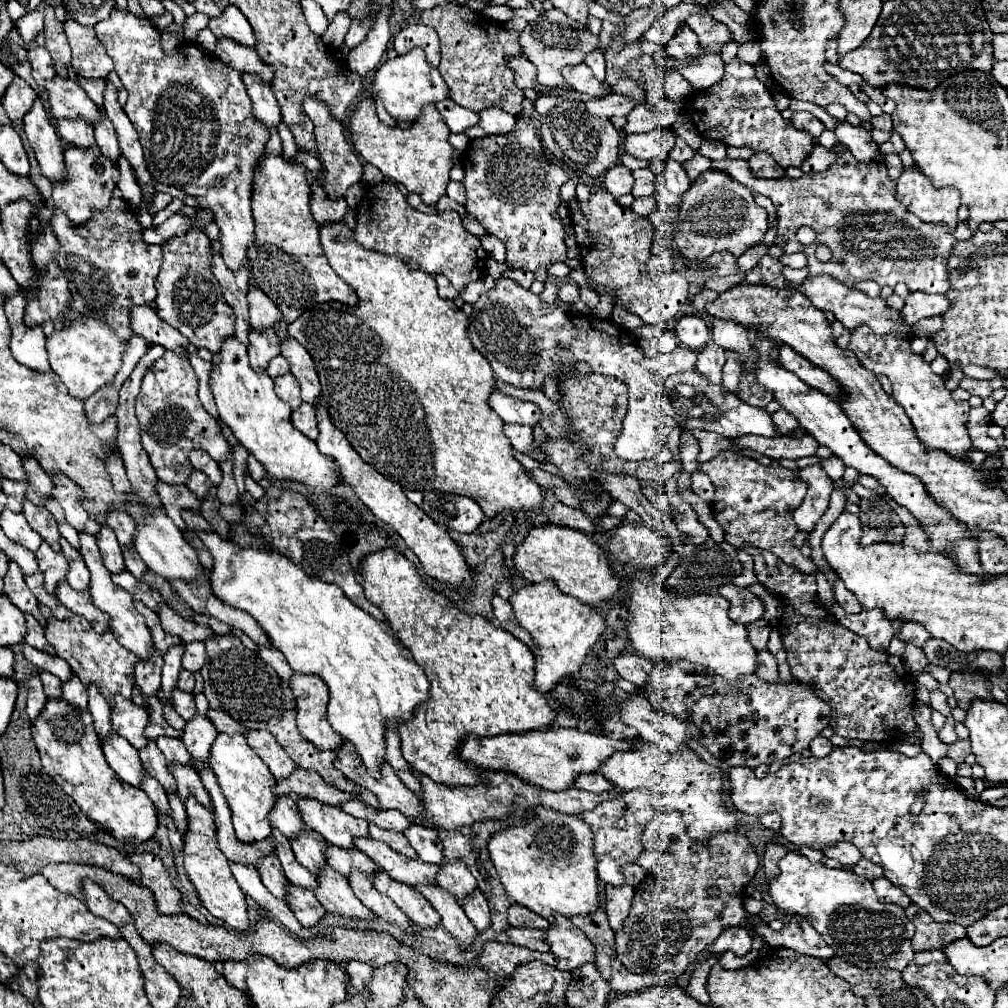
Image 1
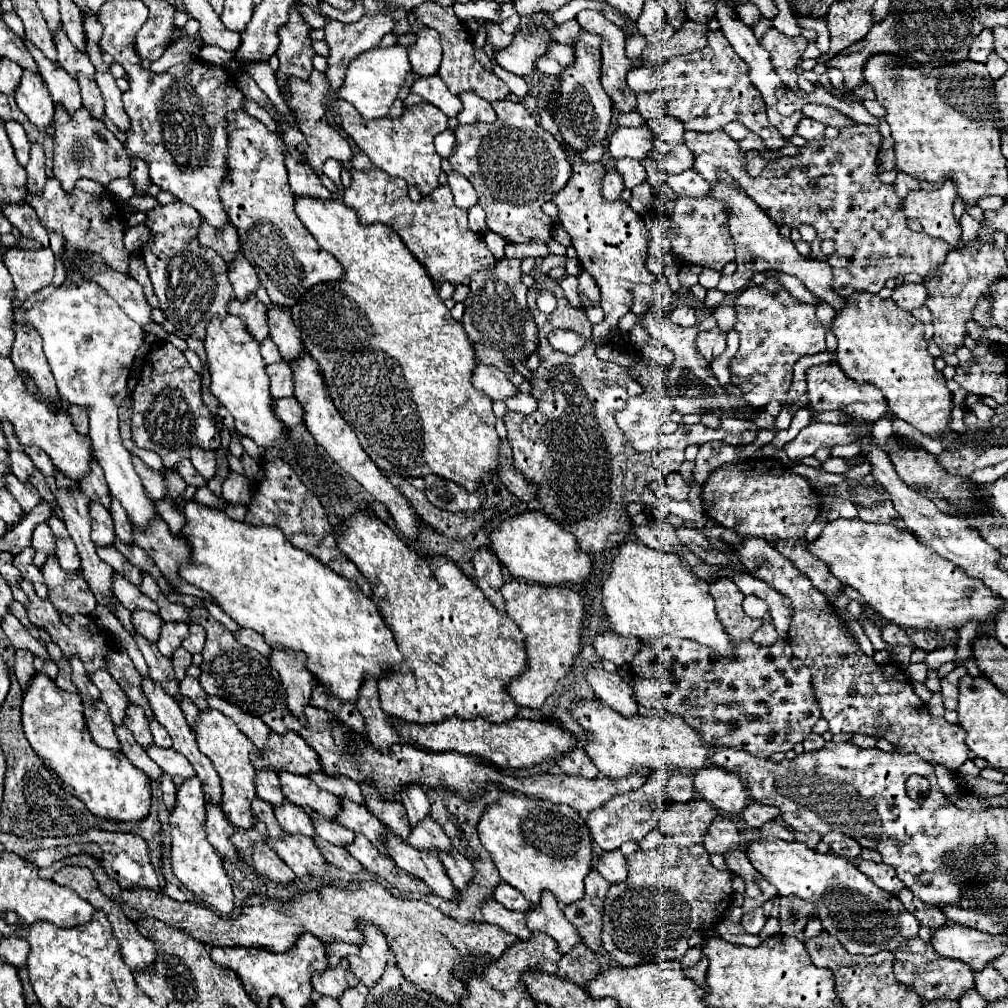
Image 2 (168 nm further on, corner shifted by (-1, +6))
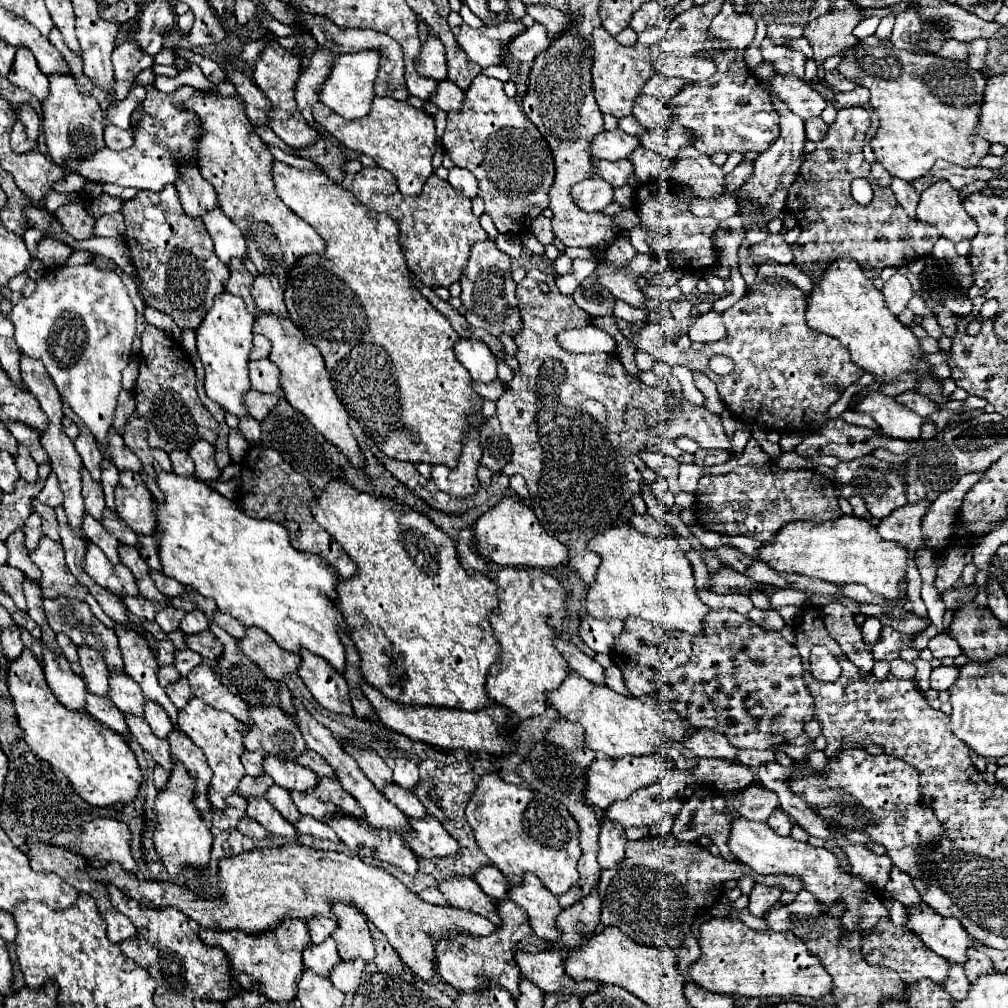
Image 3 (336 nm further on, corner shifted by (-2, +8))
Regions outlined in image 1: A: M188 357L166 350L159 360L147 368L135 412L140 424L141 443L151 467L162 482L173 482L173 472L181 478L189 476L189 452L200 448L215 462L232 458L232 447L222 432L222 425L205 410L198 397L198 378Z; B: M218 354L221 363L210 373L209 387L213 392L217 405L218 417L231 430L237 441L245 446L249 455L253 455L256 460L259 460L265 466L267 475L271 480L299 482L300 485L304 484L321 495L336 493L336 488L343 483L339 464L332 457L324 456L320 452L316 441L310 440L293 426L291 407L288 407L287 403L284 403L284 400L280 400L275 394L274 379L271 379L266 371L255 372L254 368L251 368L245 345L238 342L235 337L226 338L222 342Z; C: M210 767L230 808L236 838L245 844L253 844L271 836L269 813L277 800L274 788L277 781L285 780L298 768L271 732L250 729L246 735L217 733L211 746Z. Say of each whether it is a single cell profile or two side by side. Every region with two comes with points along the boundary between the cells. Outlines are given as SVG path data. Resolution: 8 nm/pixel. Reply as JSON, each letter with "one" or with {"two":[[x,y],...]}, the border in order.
{"A":"one","B":"one","C":{"two":[[246,735],[248,745],[278,780]]}}

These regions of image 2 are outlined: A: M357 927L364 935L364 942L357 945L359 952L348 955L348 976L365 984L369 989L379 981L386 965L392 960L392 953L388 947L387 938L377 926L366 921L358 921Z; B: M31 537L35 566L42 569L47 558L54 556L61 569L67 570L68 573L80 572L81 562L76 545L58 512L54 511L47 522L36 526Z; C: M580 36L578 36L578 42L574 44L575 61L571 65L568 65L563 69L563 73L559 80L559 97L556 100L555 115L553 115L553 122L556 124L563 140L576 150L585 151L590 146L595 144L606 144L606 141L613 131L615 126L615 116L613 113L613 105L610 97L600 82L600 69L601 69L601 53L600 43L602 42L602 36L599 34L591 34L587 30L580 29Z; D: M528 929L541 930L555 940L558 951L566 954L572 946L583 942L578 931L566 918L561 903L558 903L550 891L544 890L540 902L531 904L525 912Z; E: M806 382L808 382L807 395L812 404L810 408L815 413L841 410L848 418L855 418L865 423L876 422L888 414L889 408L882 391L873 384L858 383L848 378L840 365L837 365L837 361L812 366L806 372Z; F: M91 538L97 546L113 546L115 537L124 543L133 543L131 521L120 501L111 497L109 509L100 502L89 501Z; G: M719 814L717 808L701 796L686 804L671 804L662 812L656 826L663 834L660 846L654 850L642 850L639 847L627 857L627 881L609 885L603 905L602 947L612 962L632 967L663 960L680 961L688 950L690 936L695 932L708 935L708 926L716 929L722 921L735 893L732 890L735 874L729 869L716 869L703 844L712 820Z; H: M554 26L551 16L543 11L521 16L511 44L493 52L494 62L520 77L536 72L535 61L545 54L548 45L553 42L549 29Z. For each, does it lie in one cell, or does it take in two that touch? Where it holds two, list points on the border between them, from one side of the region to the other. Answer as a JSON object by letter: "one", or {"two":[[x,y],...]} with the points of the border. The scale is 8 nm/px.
{"A":"one","B":{"two":[[47,522],[53,537],[54,555]]},"C":"one","D":"one","E":"one","F":{"two":[[109,509],[112,523],[116,536]]},"G":"one","H":"one"}

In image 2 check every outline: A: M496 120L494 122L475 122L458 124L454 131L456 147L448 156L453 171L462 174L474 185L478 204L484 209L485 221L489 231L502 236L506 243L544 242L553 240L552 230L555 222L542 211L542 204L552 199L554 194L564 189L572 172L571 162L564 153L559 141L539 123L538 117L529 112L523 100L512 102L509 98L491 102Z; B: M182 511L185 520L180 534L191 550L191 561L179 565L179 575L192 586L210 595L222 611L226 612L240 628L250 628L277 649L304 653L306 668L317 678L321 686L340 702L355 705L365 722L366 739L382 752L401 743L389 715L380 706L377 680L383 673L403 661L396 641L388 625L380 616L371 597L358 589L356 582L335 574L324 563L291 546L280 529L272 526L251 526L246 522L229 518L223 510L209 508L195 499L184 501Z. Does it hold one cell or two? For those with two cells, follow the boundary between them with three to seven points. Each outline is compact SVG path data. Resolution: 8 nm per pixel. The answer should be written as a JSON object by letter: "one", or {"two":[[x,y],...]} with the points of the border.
{"A":"one","B":{"two":[[376,680],[372,676],[366,676],[363,679],[359,686],[355,705]]}}

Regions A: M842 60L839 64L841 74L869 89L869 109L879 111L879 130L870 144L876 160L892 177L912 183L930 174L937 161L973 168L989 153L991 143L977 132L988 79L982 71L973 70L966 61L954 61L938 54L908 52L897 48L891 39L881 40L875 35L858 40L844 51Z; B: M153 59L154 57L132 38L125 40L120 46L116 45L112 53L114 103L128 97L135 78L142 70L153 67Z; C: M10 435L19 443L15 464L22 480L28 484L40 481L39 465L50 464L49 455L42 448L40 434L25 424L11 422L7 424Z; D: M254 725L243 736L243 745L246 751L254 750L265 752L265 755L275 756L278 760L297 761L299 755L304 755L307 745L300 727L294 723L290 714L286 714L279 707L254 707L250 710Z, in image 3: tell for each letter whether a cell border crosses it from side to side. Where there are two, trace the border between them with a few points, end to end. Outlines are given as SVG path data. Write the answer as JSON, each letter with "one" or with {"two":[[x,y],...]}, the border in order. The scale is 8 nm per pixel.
{"A":"one","B":"one","C":{"two":[[19,443],[26,447],[30,456],[38,465]]},"D":"one"}

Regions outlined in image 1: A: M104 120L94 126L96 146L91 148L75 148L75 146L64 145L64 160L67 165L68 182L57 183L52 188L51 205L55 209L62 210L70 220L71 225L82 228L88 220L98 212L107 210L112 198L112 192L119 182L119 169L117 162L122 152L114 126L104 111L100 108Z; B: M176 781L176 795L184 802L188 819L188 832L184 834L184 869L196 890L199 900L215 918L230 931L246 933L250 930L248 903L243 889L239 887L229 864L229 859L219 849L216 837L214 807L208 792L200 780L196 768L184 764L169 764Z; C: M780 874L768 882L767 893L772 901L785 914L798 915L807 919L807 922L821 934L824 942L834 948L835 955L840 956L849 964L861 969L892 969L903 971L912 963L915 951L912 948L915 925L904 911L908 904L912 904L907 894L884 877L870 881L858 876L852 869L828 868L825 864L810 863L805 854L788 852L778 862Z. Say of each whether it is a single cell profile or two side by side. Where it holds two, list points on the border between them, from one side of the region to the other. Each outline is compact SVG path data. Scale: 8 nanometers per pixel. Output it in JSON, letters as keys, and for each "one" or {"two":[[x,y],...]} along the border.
{"A":{"two":[[96,146],[105,155],[116,165]]},"B":{"two":[[184,803],[192,795],[209,810],[213,811]]},"C":{"two":[[872,881],[875,895],[881,902],[898,904],[903,909]]}}

